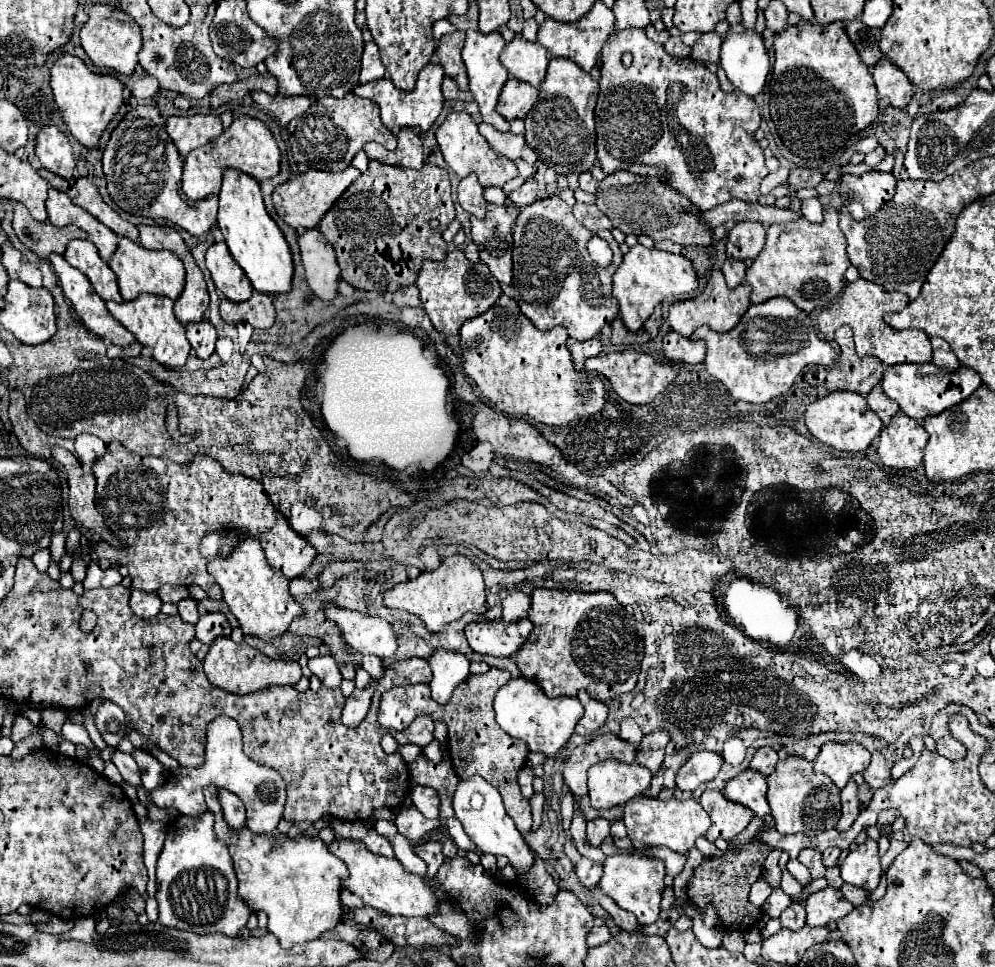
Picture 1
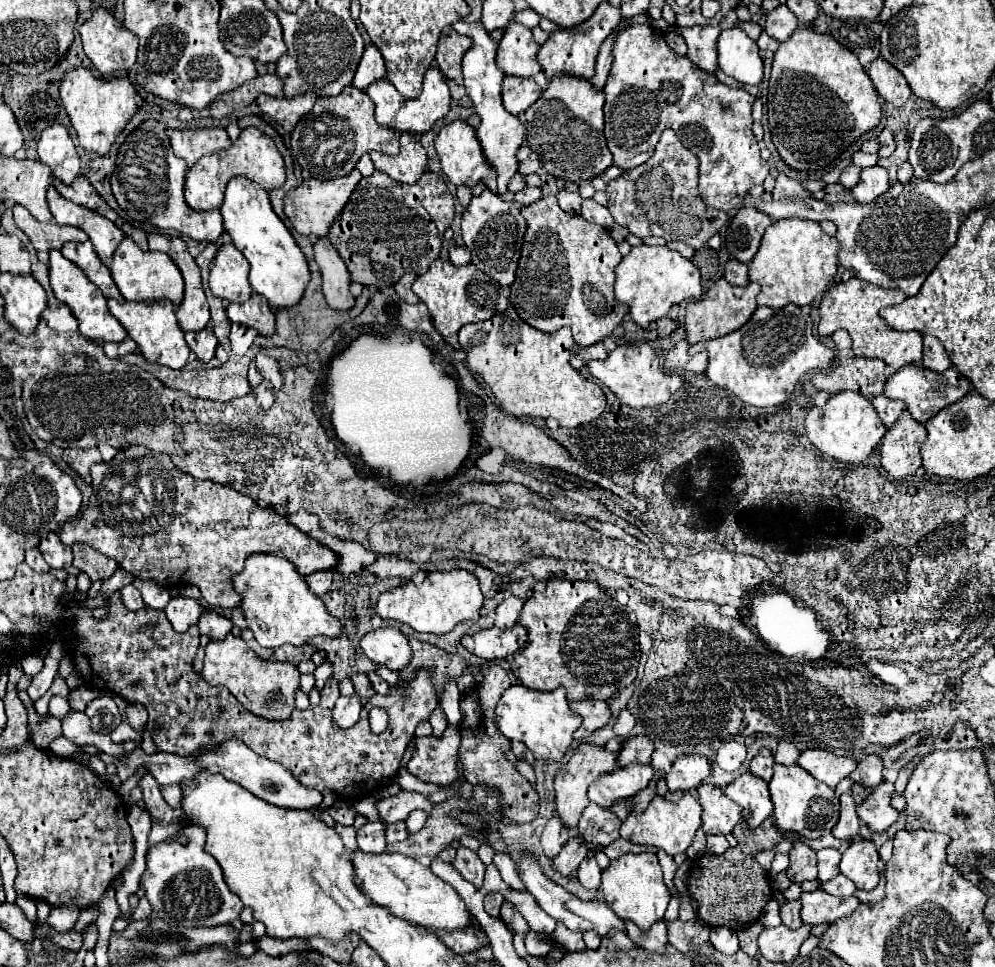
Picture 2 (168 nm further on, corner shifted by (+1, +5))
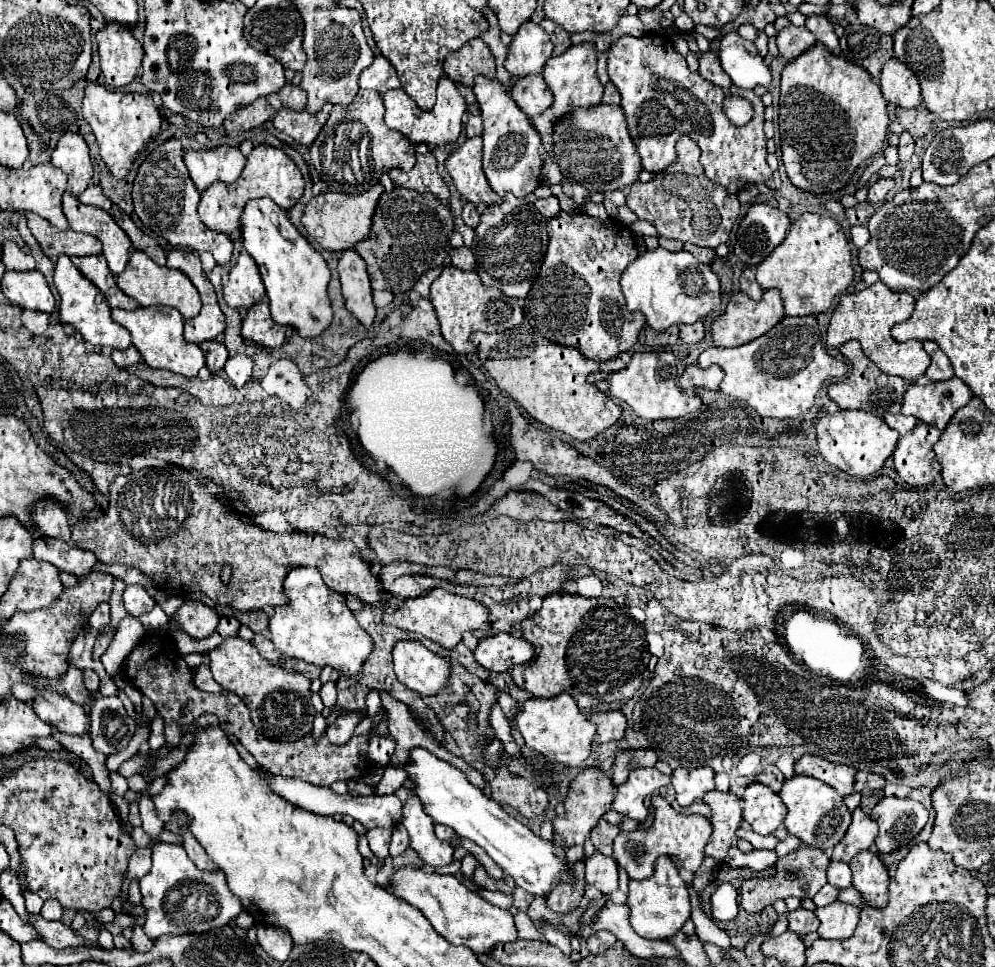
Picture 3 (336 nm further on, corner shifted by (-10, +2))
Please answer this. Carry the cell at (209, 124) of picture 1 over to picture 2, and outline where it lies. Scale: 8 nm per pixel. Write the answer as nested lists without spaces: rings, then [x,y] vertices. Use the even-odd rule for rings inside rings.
[[[187,129],[187,131],[169,131],[171,147],[177,157],[185,159],[189,167],[193,167],[201,157],[229,149],[231,139],[225,129]]]

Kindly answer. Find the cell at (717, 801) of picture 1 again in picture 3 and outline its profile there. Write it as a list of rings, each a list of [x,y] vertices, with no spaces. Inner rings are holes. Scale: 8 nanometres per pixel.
[[[712,790],[706,792],[702,800],[712,808],[712,828],[714,828],[710,842],[704,848],[704,854],[712,856],[714,860],[724,860],[736,838],[734,832],[742,822],[740,798],[734,794]]]

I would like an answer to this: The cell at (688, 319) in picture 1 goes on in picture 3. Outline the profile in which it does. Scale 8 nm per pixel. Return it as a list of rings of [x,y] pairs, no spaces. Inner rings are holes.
[[[766,290],[760,302],[754,302],[750,296],[746,296],[744,292],[736,292],[726,306],[726,312],[720,314],[718,318],[714,318],[712,322],[712,340],[714,346],[724,346],[724,348],[734,348],[734,346],[742,346],[744,342],[750,342],[762,334],[766,334],[774,324],[778,324],[778,320],[782,320],[782,298],[778,290]]]

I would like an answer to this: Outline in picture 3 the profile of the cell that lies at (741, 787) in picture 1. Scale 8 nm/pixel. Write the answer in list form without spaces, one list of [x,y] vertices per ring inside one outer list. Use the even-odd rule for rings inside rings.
[[[752,782],[742,798],[742,806],[744,806],[744,820],[750,822],[752,830],[768,836],[772,834],[786,816],[786,806],[782,804],[780,796],[770,790],[764,784]]]

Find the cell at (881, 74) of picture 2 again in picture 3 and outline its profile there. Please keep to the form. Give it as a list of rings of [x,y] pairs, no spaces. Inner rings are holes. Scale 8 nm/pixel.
[[[892,58],[882,66],[880,88],[888,102],[902,108],[916,108],[922,102],[916,76],[900,60]]]

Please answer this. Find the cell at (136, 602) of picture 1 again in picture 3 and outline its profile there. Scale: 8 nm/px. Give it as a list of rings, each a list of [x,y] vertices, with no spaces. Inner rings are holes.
[[[126,586],[124,590],[124,608],[130,616],[142,616],[154,608],[154,598],[148,596],[148,592],[142,586]]]

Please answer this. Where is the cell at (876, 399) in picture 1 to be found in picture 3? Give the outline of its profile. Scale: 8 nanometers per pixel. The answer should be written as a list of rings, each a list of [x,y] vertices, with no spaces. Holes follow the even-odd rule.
[[[886,412],[886,414],[884,414],[884,420],[886,420],[886,424],[888,424],[890,428],[898,430],[902,436],[904,436],[906,432],[910,432],[910,430],[914,428],[914,424],[916,424],[916,418],[914,418],[914,416],[904,416],[904,414],[890,414],[890,412]]]

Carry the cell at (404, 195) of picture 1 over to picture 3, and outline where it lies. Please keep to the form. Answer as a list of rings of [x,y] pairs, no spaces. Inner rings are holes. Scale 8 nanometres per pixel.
[[[396,186],[392,192],[384,192],[376,204],[372,216],[372,232],[368,238],[354,244],[354,250],[362,256],[368,266],[368,276],[374,290],[390,290],[394,294],[408,292],[416,280],[432,268],[444,264],[450,250],[450,236],[454,234],[454,214],[450,204],[442,204],[434,194],[418,194],[416,190]]]

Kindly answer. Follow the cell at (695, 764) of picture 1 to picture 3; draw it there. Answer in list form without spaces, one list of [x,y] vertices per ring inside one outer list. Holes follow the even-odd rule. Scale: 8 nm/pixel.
[[[710,766],[700,768],[676,768],[672,774],[672,786],[676,790],[676,802],[680,806],[690,806],[708,790],[714,790],[714,770]]]

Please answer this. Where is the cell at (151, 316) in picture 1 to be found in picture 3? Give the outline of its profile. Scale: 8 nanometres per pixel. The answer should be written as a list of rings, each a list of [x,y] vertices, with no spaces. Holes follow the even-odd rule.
[[[150,306],[150,308],[136,308],[136,310],[122,310],[114,308],[112,318],[122,324],[132,334],[132,344],[142,354],[142,360],[152,368],[166,368],[170,372],[182,376],[198,376],[198,370],[204,366],[204,354],[198,344],[190,344],[182,336],[184,318],[176,308],[170,306]]]

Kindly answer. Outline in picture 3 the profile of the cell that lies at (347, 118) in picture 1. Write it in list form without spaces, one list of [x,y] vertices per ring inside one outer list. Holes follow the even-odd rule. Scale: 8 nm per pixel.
[[[360,90],[354,98],[354,102],[350,106],[334,106],[326,124],[322,126],[318,140],[312,142],[310,146],[310,158],[312,158],[312,166],[316,168],[316,172],[320,174],[320,180],[324,180],[328,184],[328,190],[334,192],[346,192],[346,194],[358,194],[368,190],[370,186],[374,186],[380,178],[380,174],[388,172],[390,168],[398,166],[402,170],[412,170],[414,162],[416,162],[416,154],[414,154],[414,146],[410,144],[410,140],[406,140],[406,136],[402,136],[396,130],[386,128],[384,120],[384,104],[382,104],[382,96],[374,90]]]

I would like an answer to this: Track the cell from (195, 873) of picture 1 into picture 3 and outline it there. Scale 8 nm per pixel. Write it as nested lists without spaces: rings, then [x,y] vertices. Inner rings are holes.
[[[160,842],[152,848],[152,868],[140,880],[142,904],[146,908],[146,934],[156,940],[164,934],[194,934],[222,928],[244,910],[238,896],[226,884],[222,870],[198,870],[180,844]]]

